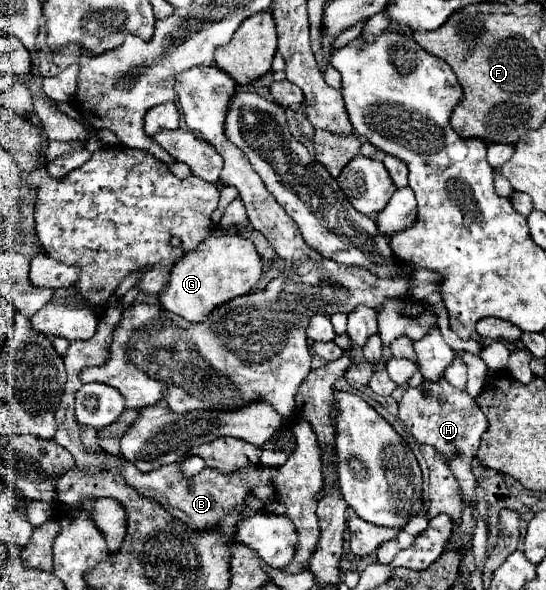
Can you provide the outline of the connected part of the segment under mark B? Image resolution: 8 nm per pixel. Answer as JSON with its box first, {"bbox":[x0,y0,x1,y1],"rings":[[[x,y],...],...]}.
{"bbox":[122,419,322,573],"rings":[[[296,419],[290,431],[294,433],[298,447],[282,467],[268,469],[262,465],[256,465],[256,467],[250,465],[244,469],[236,469],[232,473],[220,473],[218,469],[206,467],[198,475],[186,477],[182,475],[180,463],[170,463],[156,471],[142,473],[134,465],[124,461],[122,477],[138,495],[160,503],[164,509],[168,509],[168,513],[172,513],[176,519],[186,523],[190,529],[216,527],[218,521],[226,517],[228,513],[232,513],[234,507],[244,505],[244,495],[248,491],[258,495],[258,499],[264,503],[266,513],[286,515],[296,525],[298,537],[300,537],[298,553],[294,557],[294,565],[290,565],[290,569],[286,571],[300,573],[308,565],[314,553],[314,547],[318,543],[318,537],[320,537],[320,527],[318,527],[318,517],[316,517],[316,495],[322,489],[322,457],[320,457],[320,449],[314,437],[314,429],[310,429],[306,421]]]}

